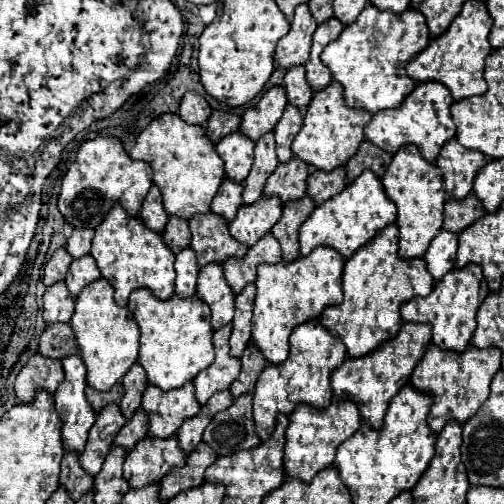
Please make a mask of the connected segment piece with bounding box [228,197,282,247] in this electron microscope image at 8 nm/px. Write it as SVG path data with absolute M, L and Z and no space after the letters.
M258 199L252 203L252 207L240 207L236 219L230 223L230 235L252 247L260 237L270 233L274 223L282 215L282 203L276 203L276 199Z

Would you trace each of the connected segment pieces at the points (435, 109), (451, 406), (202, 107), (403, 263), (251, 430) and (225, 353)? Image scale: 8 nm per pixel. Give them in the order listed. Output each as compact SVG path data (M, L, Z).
M418 83L410 97L400 105L400 109L378 111L372 115L370 125L364 129L366 141L374 143L376 147L396 153L402 145L416 145L428 163L434 163L442 145L456 135L456 125L450 115L450 105L454 103L452 95L440 87L440 83Z
M436 345L428 347L428 351L424 353L424 357L420 359L420 363L412 373L410 383L418 391L434 399L428 415L428 427L432 433L438 435L448 421L466 423L480 409L480 405L490 395L490 381L500 369L500 357L502 353L496 347L476 349L474 345L470 345L464 353L440 351Z
M190 91L182 97L180 111L178 111L182 121L186 121L190 125L204 125L208 121L210 113L212 113L212 109L210 109L210 105L206 103L206 99L202 95Z
M384 227L366 247L358 249L344 265L342 291L344 301L328 307L320 315L320 323L346 345L348 357L362 357L376 351L384 341L392 339L400 329L400 307L432 291L432 275L424 267L424 259L398 257L398 227Z
M240 395L232 407L218 413L206 427L202 441L220 457L256 447L260 441L252 419L252 395Z
M224 325L220 331L214 333L212 343L214 343L214 363L200 371L194 379L194 395L196 401L204 407L204 403L218 391L224 391L230 387L232 379L240 373L240 359L232 359L230 347L228 347L228 335L230 335L232 325Z

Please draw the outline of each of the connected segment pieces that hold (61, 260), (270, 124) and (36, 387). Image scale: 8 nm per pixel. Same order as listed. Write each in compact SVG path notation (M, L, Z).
M64 247L56 249L56 253L48 259L48 263L44 267L44 279L42 279L42 283L46 287L50 287L50 285L54 285L58 281L64 281L70 263L72 263L72 257L68 255L68 251Z
M272 87L262 95L256 107L248 107L242 115L240 133L252 141L258 141L264 133L272 131L286 109L284 87Z
M36 353L34 357L30 357L30 361L16 377L14 389L18 403L32 403L40 389L54 393L62 379L64 379L62 363L58 359L44 359L42 355Z

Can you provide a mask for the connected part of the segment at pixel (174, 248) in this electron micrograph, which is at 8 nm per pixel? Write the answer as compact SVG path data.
M170 217L168 225L164 229L164 243L168 245L168 249L176 255L182 249L186 249L190 245L190 229L188 229L188 221L180 219L180 217Z

